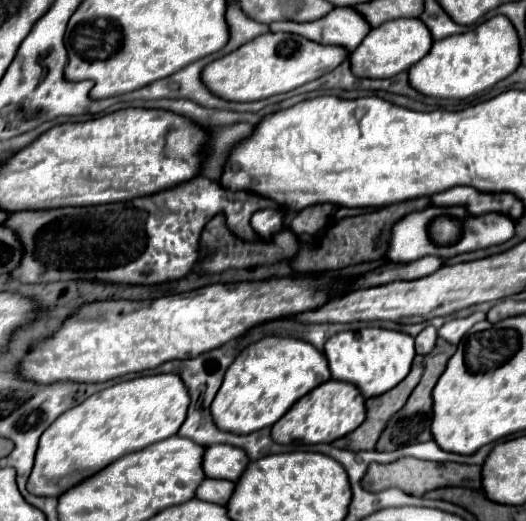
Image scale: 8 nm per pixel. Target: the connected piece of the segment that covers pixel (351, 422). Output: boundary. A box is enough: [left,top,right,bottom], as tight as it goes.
[271,380,365,444]

